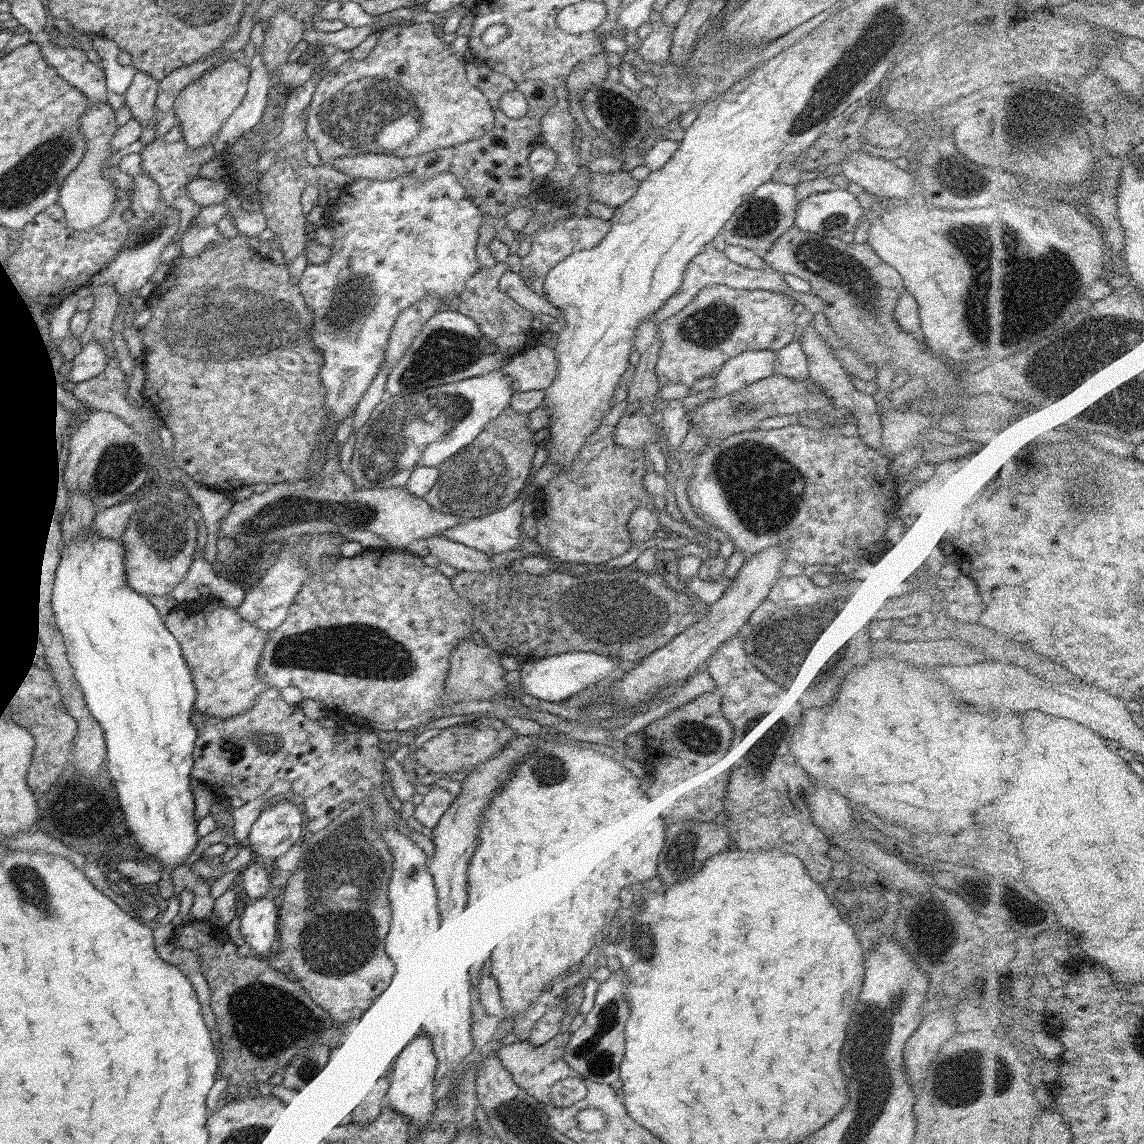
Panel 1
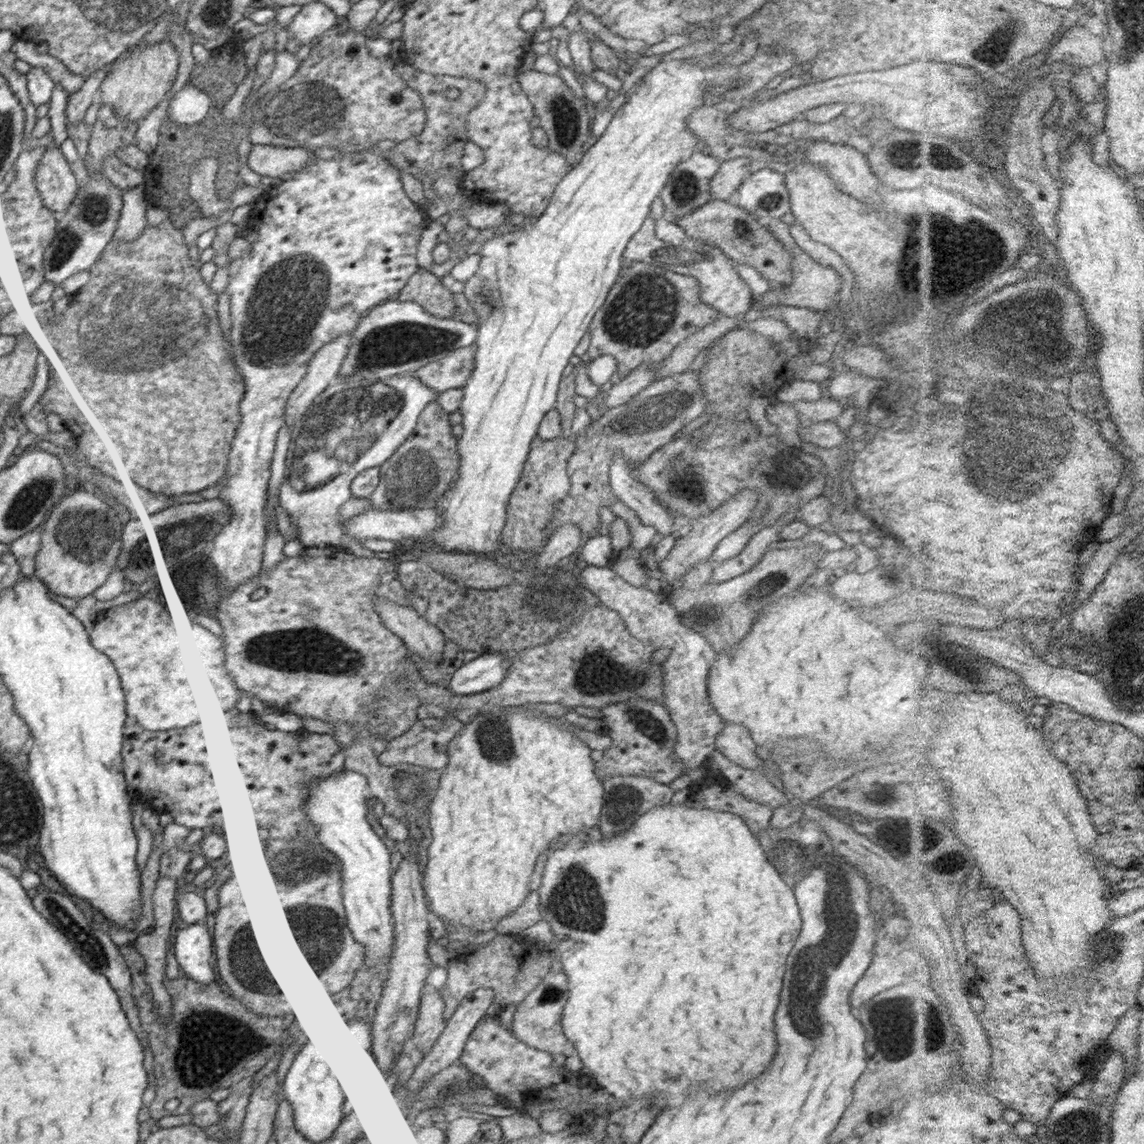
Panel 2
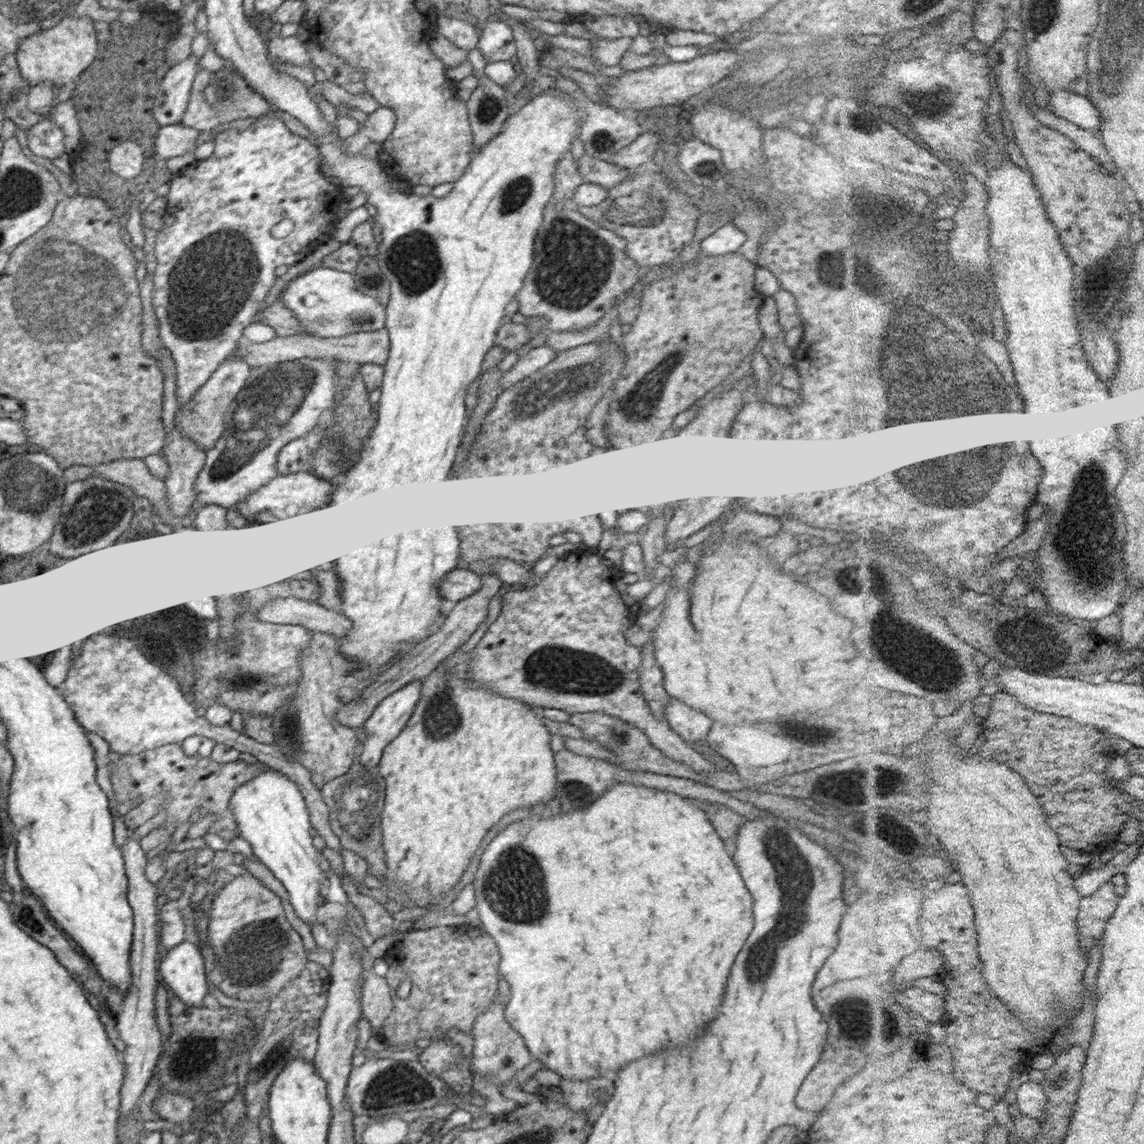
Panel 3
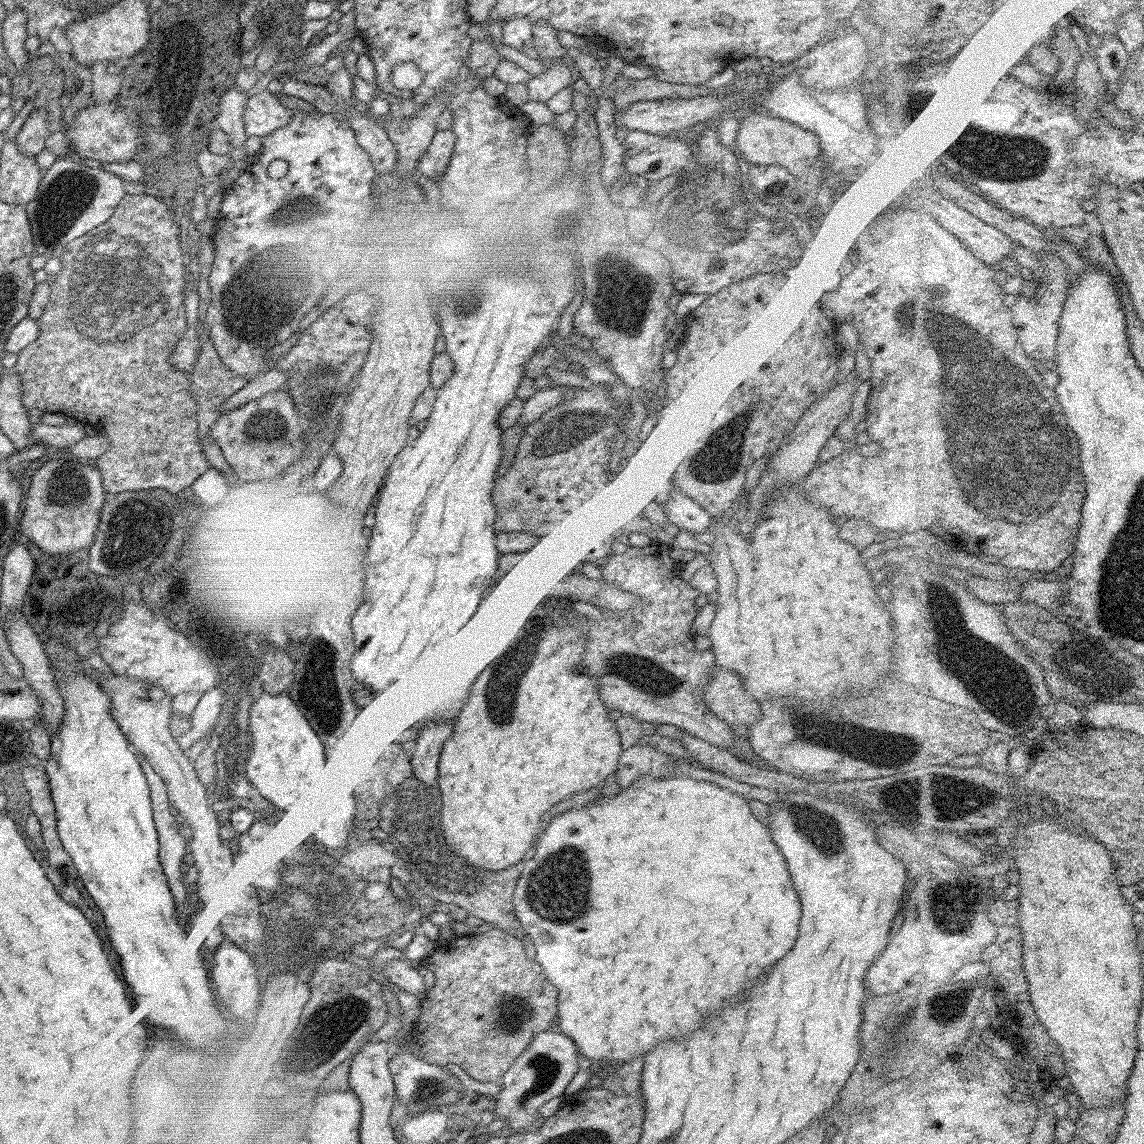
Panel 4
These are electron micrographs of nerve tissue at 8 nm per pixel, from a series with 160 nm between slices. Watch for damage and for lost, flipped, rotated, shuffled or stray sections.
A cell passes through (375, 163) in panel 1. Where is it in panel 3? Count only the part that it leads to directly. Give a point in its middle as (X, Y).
(173, 141)

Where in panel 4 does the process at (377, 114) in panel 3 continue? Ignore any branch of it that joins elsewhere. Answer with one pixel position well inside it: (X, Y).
(433, 164)

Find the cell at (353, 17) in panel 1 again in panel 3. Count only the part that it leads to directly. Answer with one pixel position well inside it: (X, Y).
(453, 264)

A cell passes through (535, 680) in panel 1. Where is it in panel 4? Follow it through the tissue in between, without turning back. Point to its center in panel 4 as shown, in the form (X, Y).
(425, 764)

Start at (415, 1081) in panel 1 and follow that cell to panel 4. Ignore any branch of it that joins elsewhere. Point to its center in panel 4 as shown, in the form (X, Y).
(334, 1130)

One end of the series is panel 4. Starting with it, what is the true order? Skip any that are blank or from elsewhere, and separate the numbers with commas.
4, 3, 2, 1

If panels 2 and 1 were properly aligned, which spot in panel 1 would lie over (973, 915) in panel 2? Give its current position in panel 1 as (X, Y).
(1050, 964)

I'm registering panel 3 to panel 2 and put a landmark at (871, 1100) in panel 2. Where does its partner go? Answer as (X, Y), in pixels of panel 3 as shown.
(827, 1099)

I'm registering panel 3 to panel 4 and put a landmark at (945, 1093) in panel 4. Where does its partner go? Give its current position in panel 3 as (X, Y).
(901, 1071)

